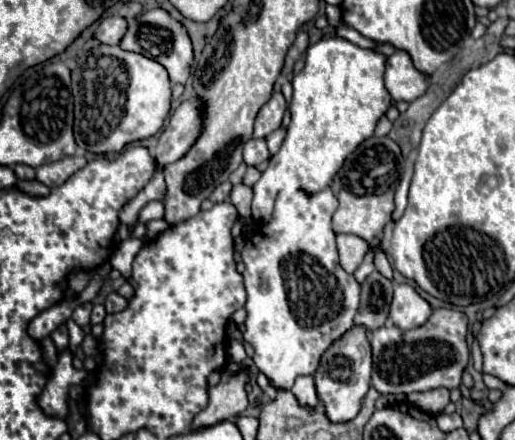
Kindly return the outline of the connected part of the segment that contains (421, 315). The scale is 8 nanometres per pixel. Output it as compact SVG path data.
M396 285L394 299L390 305L390 319L400 329L414 329L428 321L432 313L430 303L416 293L410 285Z

